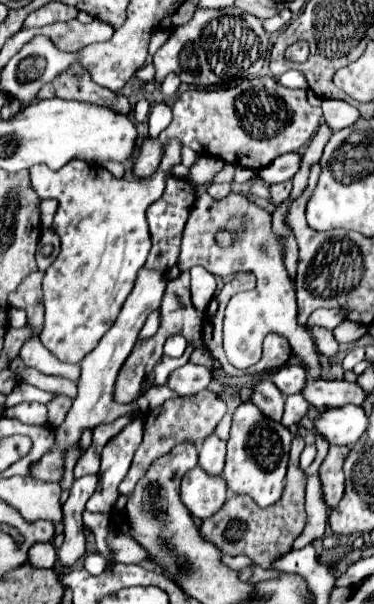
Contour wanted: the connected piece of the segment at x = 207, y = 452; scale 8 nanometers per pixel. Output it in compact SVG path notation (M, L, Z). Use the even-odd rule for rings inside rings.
M215 433L209 435L199 449L199 465L211 475L219 475L225 465L225 441Z

